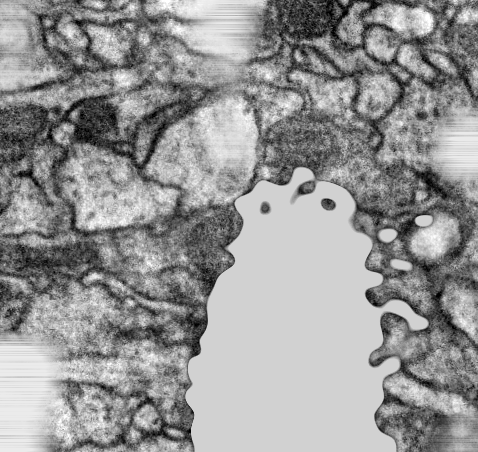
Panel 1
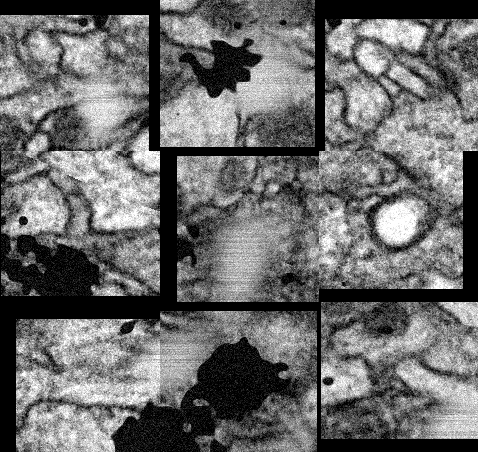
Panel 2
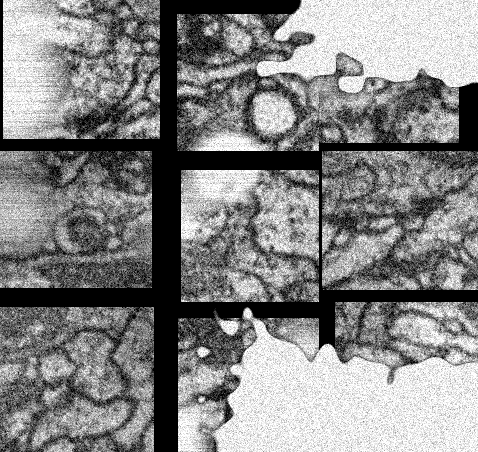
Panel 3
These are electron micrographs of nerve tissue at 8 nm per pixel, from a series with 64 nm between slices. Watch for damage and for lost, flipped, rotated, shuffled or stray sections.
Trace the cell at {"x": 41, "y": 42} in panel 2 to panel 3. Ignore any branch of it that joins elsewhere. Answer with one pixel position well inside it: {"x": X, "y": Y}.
{"x": 54, "y": 366}

